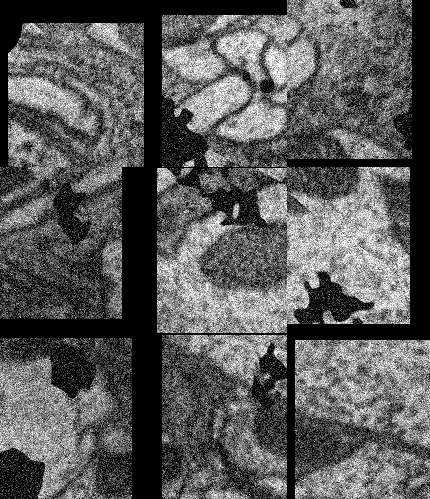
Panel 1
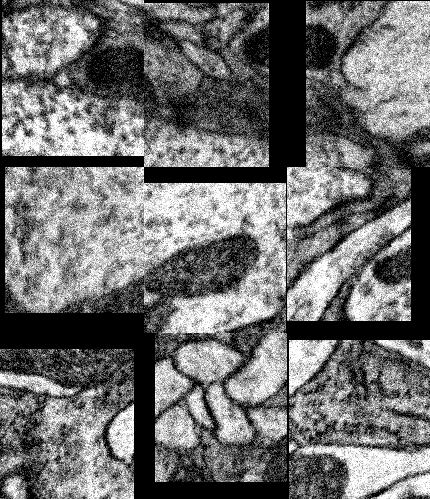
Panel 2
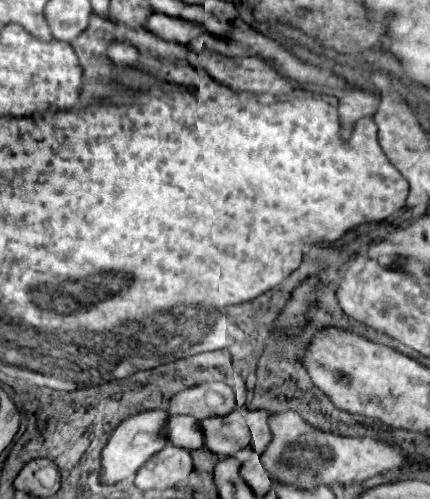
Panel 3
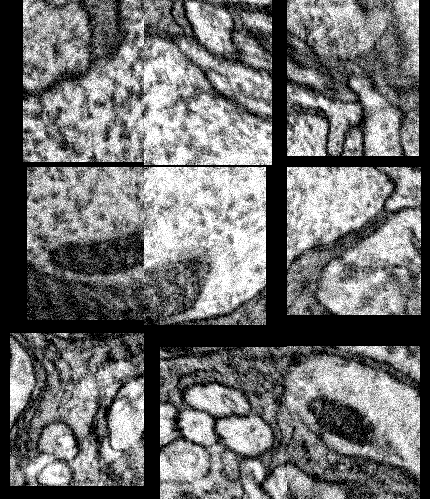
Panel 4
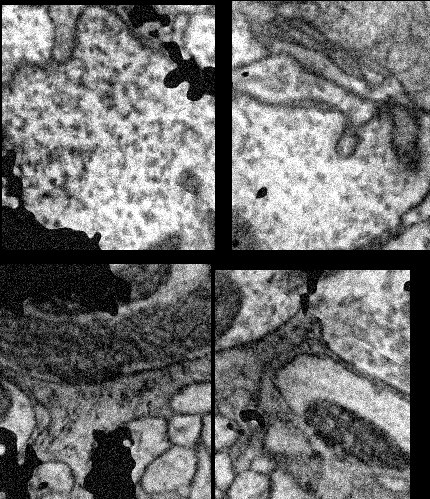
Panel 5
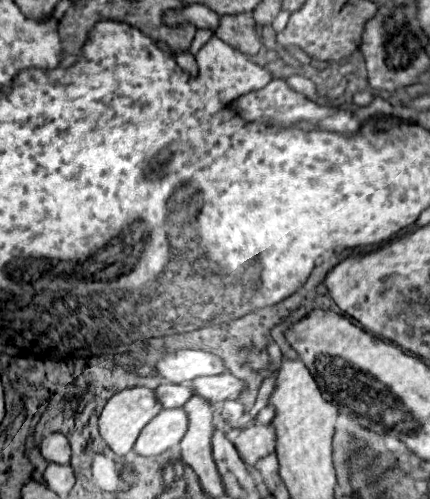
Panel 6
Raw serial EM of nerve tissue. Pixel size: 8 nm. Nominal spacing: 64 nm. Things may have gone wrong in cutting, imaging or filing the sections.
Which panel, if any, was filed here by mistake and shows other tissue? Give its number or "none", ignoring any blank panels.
none

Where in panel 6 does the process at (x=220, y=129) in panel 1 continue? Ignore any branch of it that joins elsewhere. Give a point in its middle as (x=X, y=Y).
(x=181, y=366)

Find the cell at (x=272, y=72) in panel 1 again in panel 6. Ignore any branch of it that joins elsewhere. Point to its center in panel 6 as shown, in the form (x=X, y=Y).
(x=173, y=395)

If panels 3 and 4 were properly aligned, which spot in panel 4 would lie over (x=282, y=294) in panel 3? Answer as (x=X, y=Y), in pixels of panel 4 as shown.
(x=250, y=314)

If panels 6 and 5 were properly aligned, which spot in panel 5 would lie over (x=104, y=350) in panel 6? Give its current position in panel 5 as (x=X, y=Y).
(x=136, y=363)

